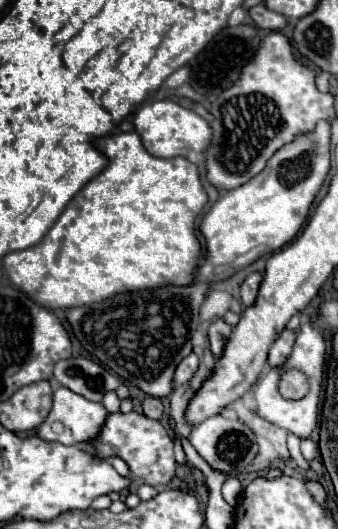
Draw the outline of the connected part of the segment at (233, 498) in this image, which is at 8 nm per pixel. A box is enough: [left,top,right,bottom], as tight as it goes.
[223,476,243,506]

